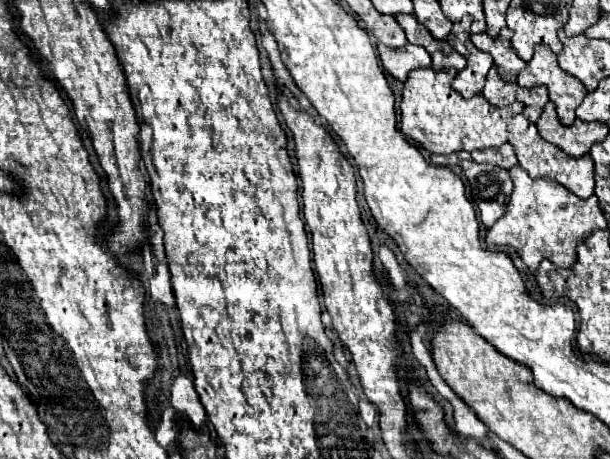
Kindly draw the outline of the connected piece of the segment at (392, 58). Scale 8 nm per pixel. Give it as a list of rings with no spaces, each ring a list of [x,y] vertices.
[[[406,43],[404,47],[398,47],[398,49],[378,45],[378,55],[380,55],[384,69],[398,81],[406,81],[408,73],[414,69],[432,67],[432,59],[428,51],[412,43]]]

